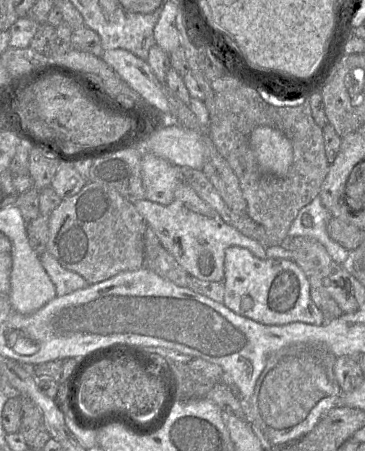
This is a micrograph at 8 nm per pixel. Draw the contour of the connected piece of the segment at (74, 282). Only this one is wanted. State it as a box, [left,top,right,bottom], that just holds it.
[39,250,89,296]

